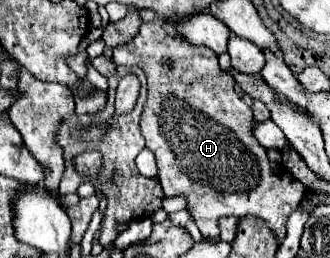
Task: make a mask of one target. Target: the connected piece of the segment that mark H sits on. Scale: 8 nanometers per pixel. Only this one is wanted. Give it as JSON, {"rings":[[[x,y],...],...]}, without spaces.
{"rings":[[[144,22],[132,42],[114,48],[112,58],[116,64],[138,66],[146,72],[148,98],[142,110],[142,136],[146,138],[146,148],[150,148],[156,156],[160,170],[158,180],[164,194],[184,194],[188,198],[188,210],[202,236],[218,236],[220,216],[242,218],[252,214],[262,218],[278,240],[282,240],[286,236],[286,220],[306,196],[306,188],[286,168],[280,172],[274,168],[274,162],[268,160],[266,148],[252,136],[252,108],[236,94],[234,78],[222,72],[218,56],[206,46],[192,46],[180,36],[168,34],[160,22]]]}

